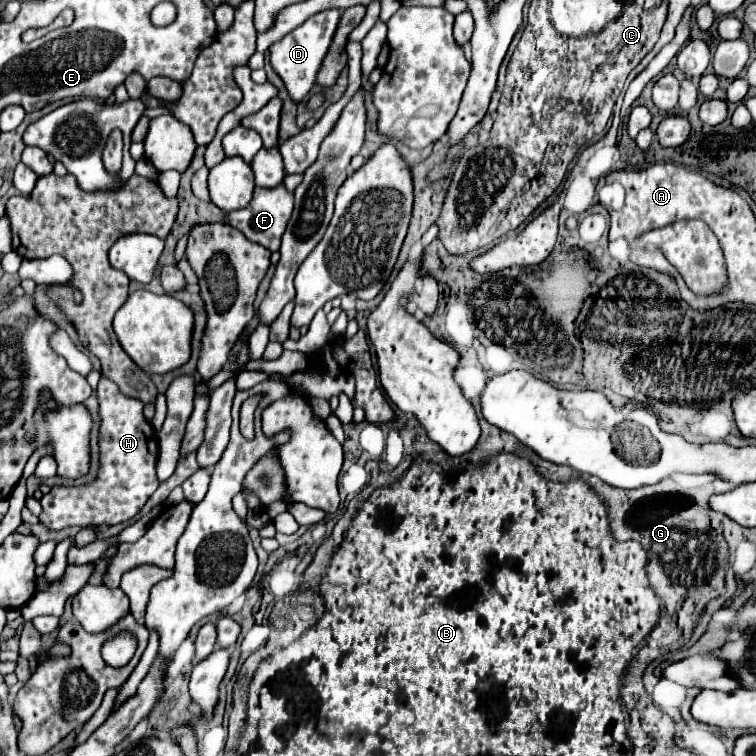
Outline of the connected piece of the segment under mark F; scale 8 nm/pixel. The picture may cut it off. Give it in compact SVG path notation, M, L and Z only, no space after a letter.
M275 186L275 188L255 188L253 200L249 202L247 208L243 210L235 210L235 212L227 212L225 214L225 222L229 222L233 228L241 230L251 242L263 244L267 246L271 252L279 250L281 244L281 236L285 232L289 214L293 212L293 194L287 192L283 186Z

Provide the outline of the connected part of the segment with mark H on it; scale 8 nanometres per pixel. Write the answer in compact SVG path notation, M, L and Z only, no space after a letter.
M101 378L96 393L101 414L101 472L99 478L91 484L55 486L41 498L43 512L39 520L51 530L61 530L67 526L111 526L127 522L143 508L143 504L159 486L159 480L155 476L159 446L151 422L143 416L143 402L123 396L117 384L105 378Z

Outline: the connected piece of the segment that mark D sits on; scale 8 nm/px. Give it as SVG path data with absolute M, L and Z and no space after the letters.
M324 10L317 12L315 16L311 16L309 20L305 20L301 26L297 26L293 32L289 32L281 42L271 46L271 66L273 70L283 78L291 98L295 102L301 102L307 98L307 94L311 92L317 72L329 52L329 46L333 42L333 36L337 32L341 20L341 10Z

